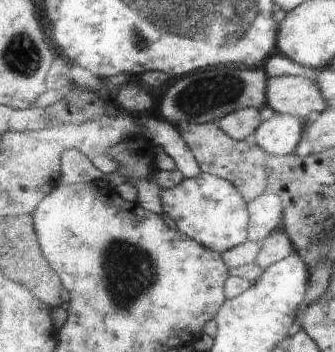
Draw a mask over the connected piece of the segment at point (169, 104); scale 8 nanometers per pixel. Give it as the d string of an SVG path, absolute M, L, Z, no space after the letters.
M219 66L209 70L197 70L193 72L194 75L190 74L183 77L168 90L161 104L161 117L180 127L190 124L219 122L235 111L252 106L262 109L268 103L268 75L266 72L264 67L262 69L250 69L241 66Z

